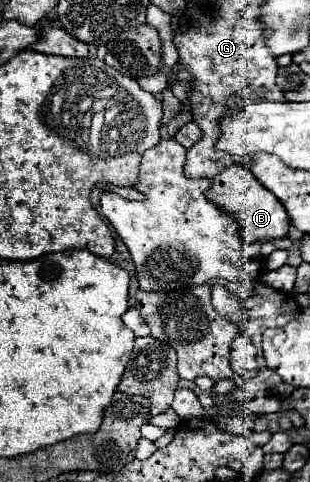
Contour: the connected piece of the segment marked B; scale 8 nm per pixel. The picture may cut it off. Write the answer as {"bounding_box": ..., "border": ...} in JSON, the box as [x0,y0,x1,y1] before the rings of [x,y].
{"bounding_box":[207,164,289,242],"border":[[[233,164],[225,168],[221,174],[217,174],[213,178],[211,188],[207,190],[207,198],[217,206],[225,206],[227,212],[239,218],[241,238],[245,242],[267,242],[287,236],[289,218],[283,204],[253,176],[253,172],[245,164]]]}

